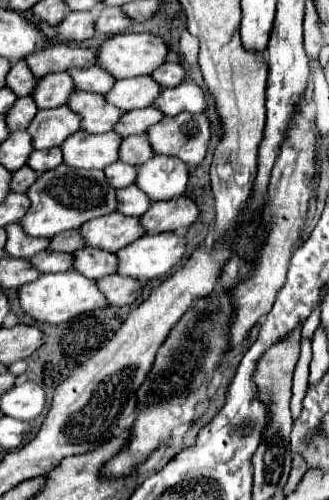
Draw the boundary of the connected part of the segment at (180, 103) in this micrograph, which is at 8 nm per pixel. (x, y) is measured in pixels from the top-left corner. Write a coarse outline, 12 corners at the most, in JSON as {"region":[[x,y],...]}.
{"region":[[193,81],[163,89],[153,105],[165,115],[201,113],[205,93]]}

